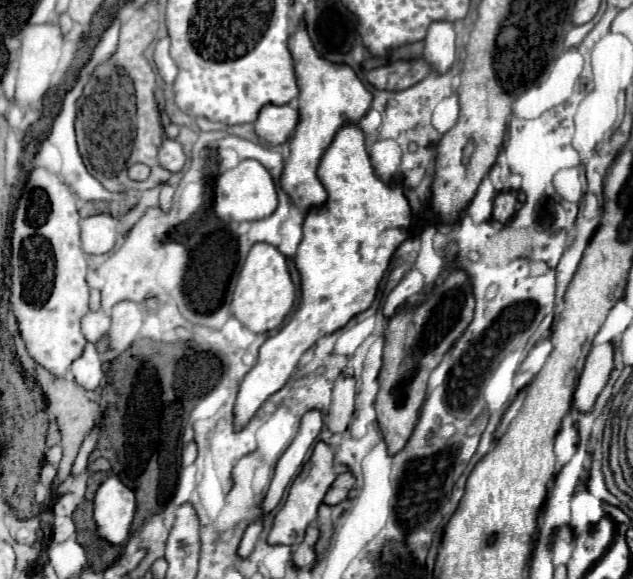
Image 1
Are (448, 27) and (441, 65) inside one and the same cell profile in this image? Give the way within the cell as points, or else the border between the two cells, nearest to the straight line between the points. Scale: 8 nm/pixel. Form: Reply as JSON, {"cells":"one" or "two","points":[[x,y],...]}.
{"cells":"one","points":[[439,46]]}

